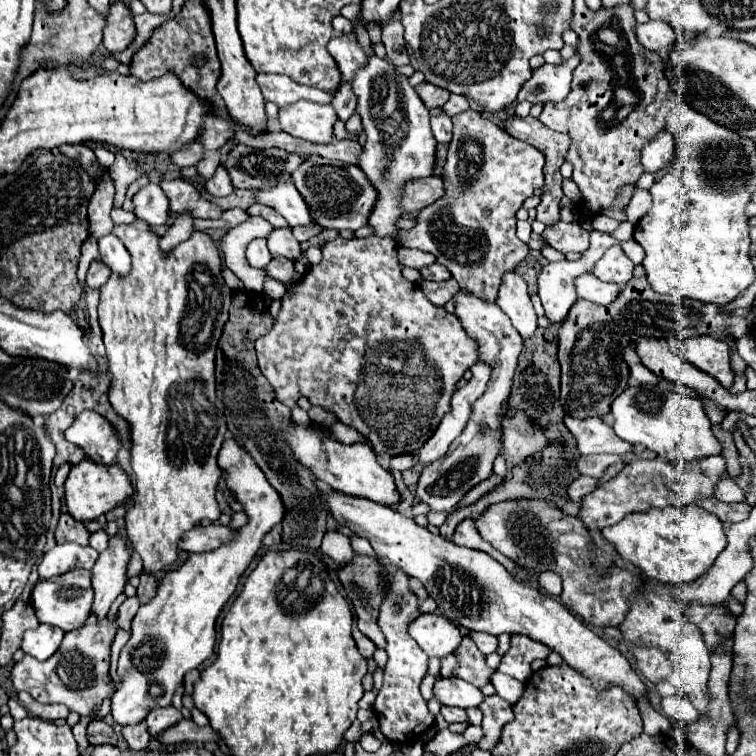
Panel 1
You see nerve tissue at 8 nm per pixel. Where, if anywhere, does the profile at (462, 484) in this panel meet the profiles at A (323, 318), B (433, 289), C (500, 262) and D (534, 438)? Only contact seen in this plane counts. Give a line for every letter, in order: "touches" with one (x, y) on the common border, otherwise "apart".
A: touches (467, 334)
B: touches (454, 292)
C: touches (476, 294)
D: touches (502, 430)

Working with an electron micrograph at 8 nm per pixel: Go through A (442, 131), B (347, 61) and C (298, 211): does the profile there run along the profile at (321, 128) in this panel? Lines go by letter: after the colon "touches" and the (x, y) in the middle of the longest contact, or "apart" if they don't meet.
A: apart
B: apart
C: apart

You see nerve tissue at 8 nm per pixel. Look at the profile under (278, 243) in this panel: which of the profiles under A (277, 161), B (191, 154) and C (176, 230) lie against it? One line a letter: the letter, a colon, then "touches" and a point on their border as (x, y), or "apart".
A: apart
B: apart
C: apart

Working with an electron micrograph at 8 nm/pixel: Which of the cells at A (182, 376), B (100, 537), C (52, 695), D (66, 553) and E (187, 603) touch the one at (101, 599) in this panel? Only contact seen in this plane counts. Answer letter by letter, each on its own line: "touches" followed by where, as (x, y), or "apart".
A: touches (128, 542)
B: touches (106, 545)
C: touches (97, 616)
D: touches (95, 562)
E: apart

